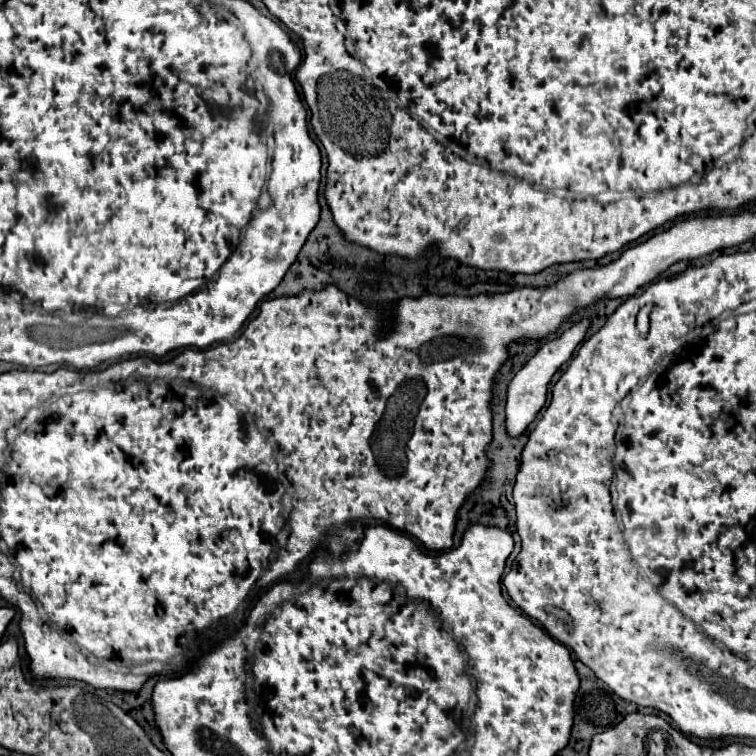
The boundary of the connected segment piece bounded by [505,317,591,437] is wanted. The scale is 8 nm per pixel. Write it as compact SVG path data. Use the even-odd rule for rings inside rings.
M585 317L579 323L571 325L567 331L563 331L561 335L557 335L555 339L549 339L535 357L529 359L529 363L513 377L513 381L509 383L509 391L507 391L507 431L511 437L519 437L525 427L533 421L533 417L539 413L539 409L545 405L545 397L547 397L547 385L551 381L551 377L555 375L555 371L573 355L575 347L583 341L587 329L591 327L591 319Z

